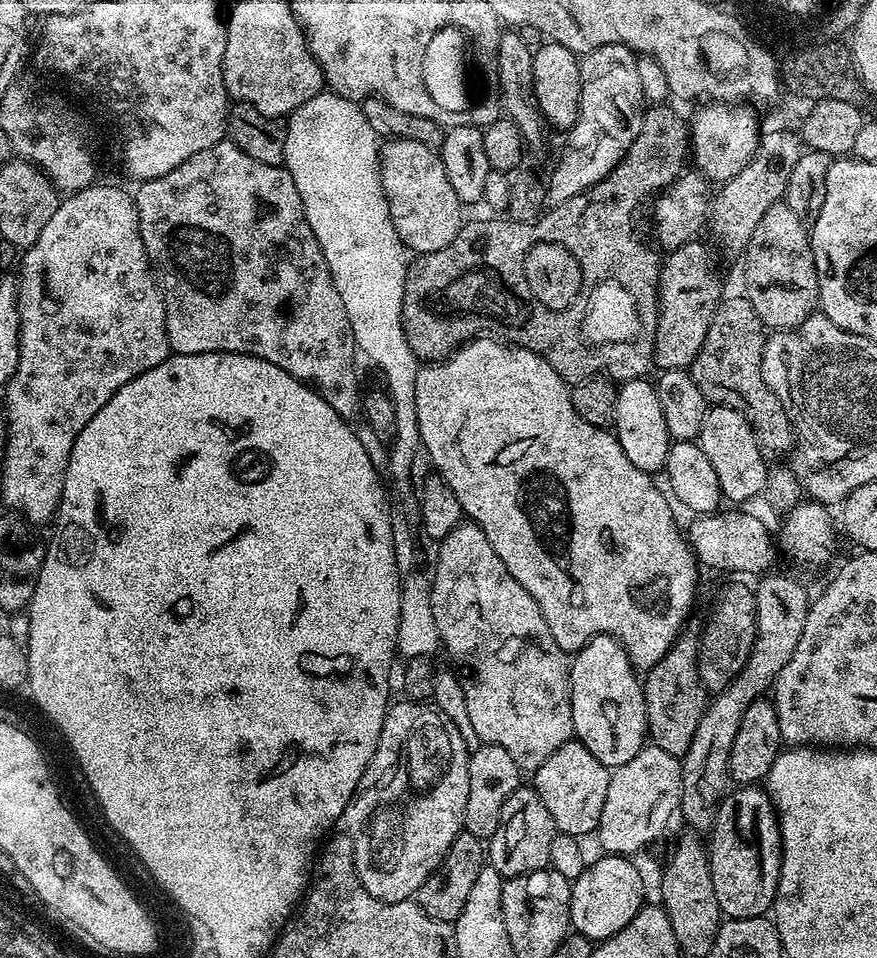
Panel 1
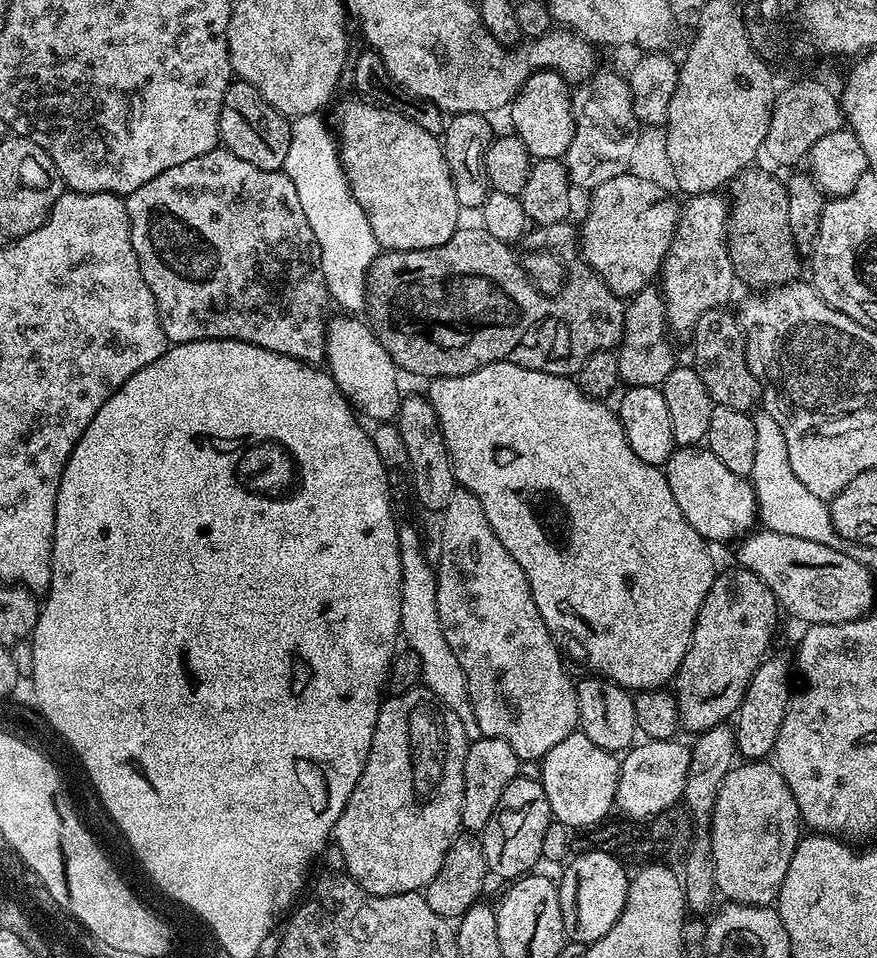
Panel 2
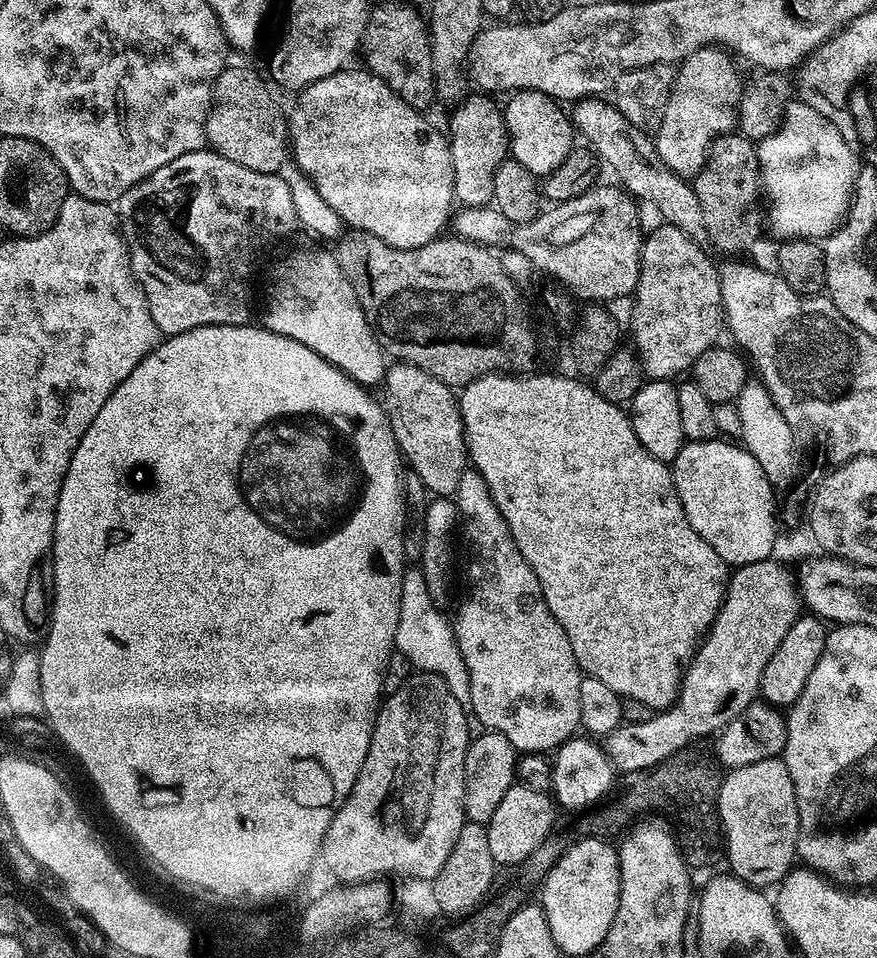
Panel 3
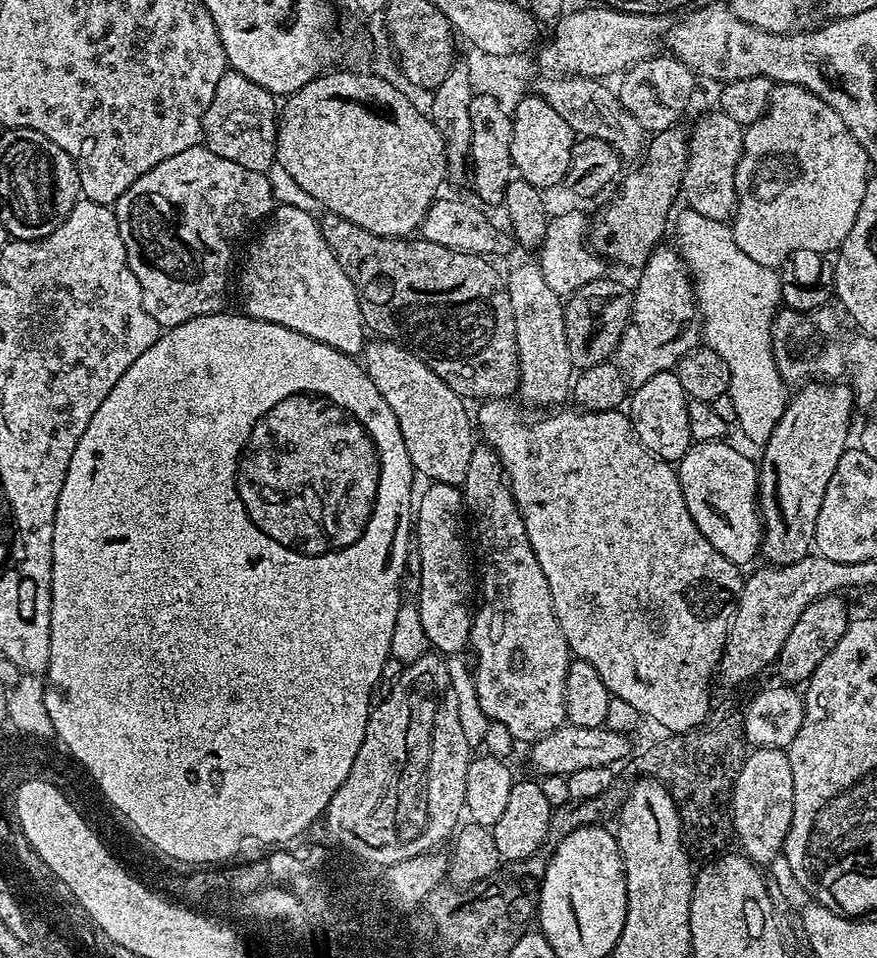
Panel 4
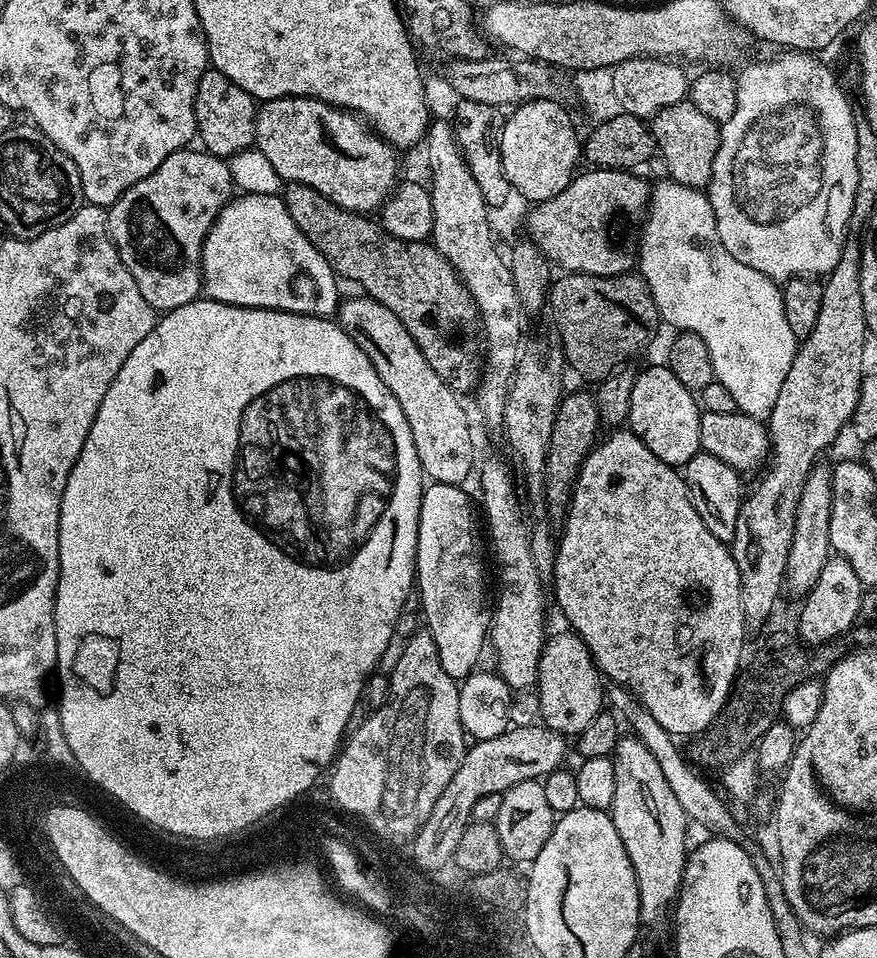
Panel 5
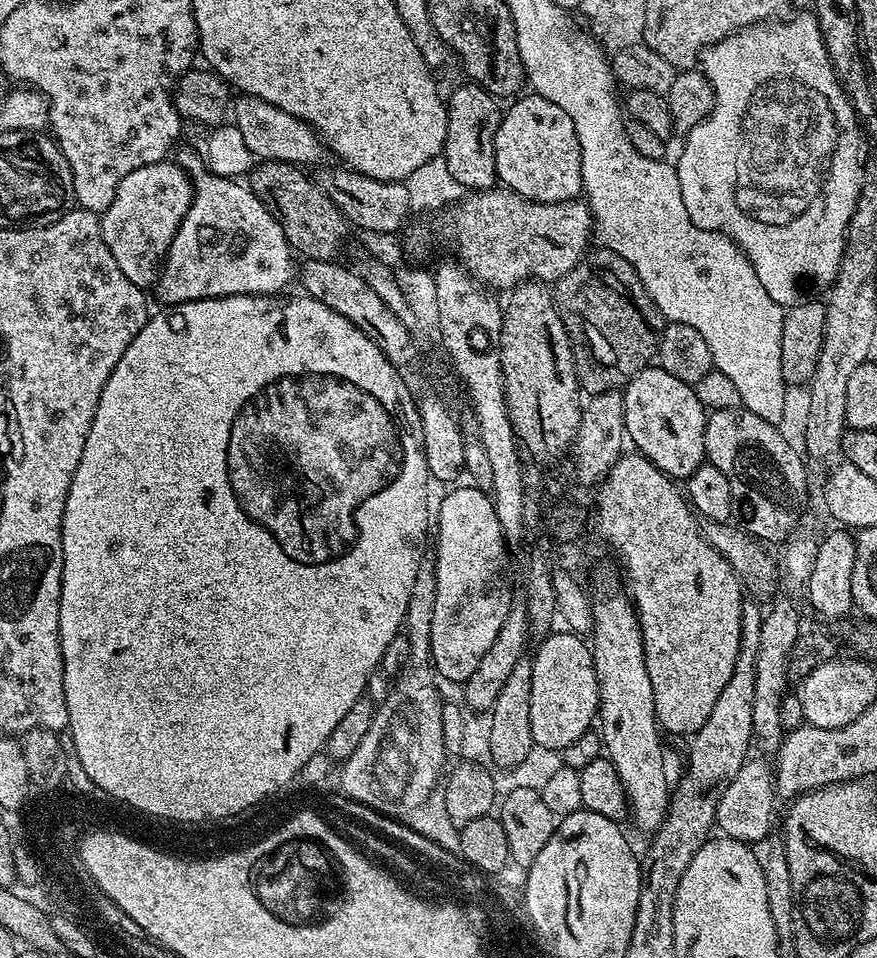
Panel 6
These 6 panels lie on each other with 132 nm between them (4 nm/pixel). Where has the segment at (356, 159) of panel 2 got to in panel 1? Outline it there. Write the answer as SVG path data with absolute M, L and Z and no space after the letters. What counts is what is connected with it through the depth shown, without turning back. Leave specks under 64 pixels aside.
M390 140L380 148L380 177L384 187L384 197L390 210L390 218L394 222L394 230L398 230L398 238L405 249L416 254L442 250L442 246L450 246L460 233L462 205L458 194L450 187L450 178L446 178L446 170L440 161L439 151L422 146L413 140Z

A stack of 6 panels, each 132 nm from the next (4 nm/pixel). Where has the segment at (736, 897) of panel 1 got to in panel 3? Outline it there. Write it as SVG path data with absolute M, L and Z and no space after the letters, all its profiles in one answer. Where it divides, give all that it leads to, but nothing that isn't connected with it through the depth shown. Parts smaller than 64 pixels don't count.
M775 758L762 762L753 762L750 765L741 768L733 768L727 773L728 777L720 780L720 790L716 797L716 808L720 812L720 826L722 829L722 840L726 845L726 856L728 852L728 864L731 875L736 876L742 882L749 884L751 888L759 888L761 890L771 889L773 886L779 885L780 881L792 871L797 863L796 843L798 842L798 802L796 801L796 787L794 782L790 782L790 770L786 770L783 759Z

